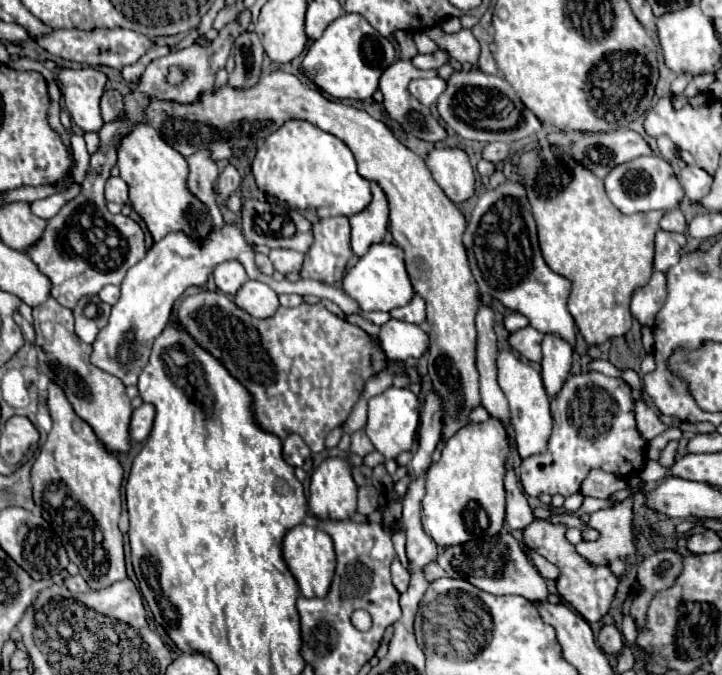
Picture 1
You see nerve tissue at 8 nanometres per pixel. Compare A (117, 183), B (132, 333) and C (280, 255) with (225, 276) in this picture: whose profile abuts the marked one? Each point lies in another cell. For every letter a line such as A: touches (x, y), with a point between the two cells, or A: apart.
A: apart
B: touches (230, 259)
C: apart

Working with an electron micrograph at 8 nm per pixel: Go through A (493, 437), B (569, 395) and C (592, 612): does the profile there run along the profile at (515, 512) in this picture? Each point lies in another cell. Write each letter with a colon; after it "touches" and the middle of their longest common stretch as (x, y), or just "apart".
A: touches (504, 491)
B: touches (522, 488)
C: touches (528, 523)

